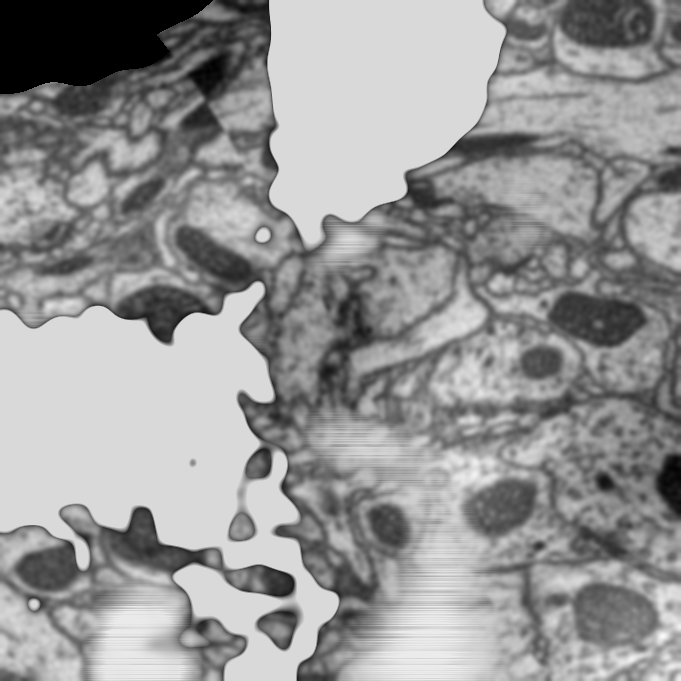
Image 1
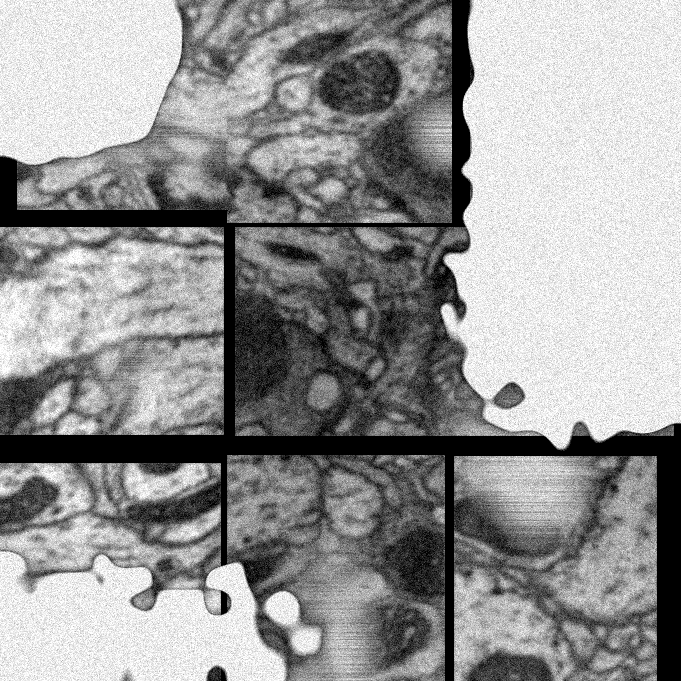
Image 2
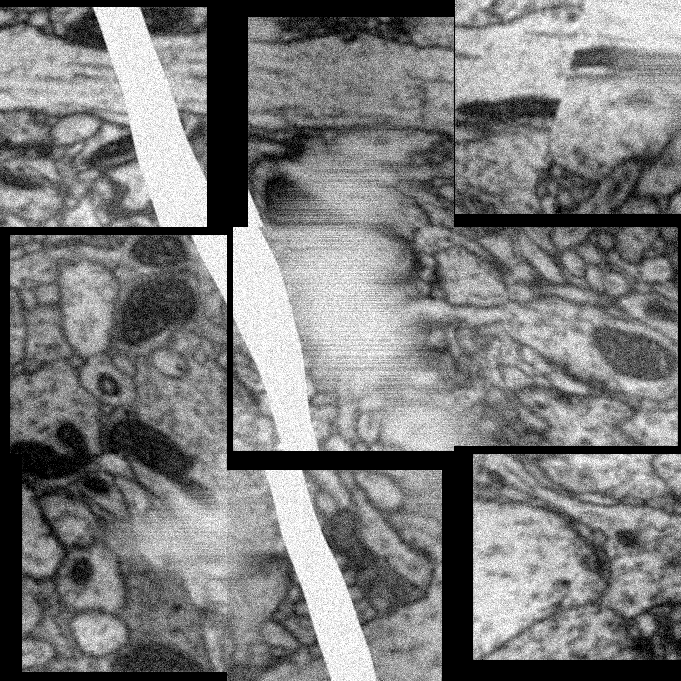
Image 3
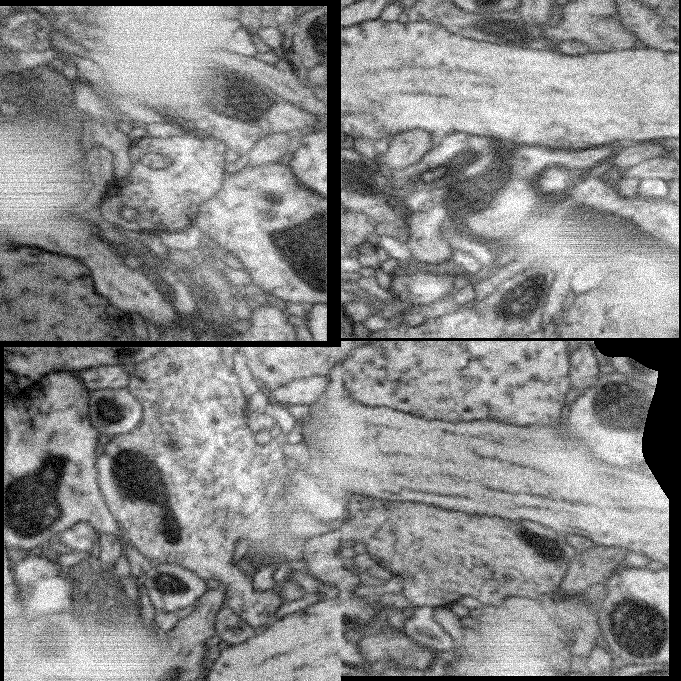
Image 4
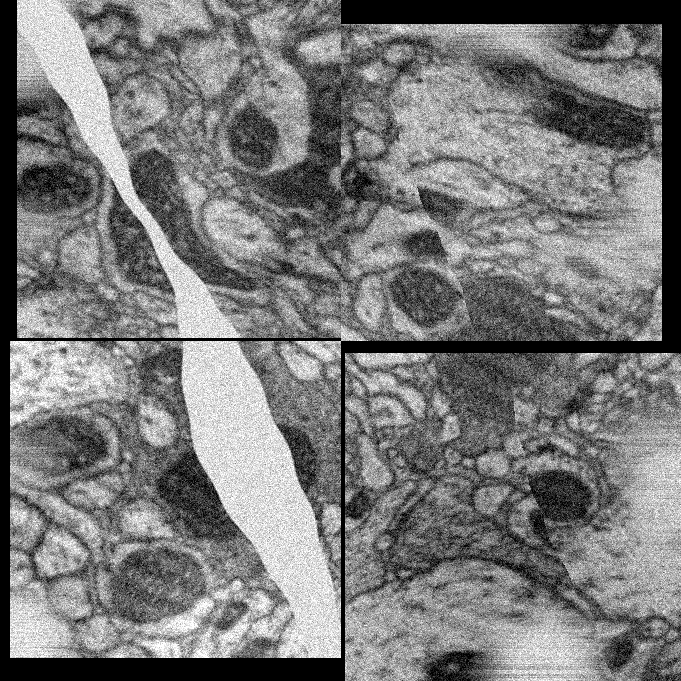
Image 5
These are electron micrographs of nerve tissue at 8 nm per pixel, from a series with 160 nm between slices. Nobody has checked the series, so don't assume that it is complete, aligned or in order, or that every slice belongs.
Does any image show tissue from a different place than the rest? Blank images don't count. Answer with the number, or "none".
none

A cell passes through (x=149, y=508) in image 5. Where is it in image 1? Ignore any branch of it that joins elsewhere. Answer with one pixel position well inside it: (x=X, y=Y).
(x=80, y=623)

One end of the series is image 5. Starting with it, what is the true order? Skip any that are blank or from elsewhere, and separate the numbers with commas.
5, 2, 4, 3, 1

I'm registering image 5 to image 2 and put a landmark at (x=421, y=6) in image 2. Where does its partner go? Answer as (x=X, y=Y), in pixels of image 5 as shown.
(x=468, y=193)

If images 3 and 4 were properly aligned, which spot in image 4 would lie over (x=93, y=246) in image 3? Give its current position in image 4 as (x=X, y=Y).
(x=430, y=269)

